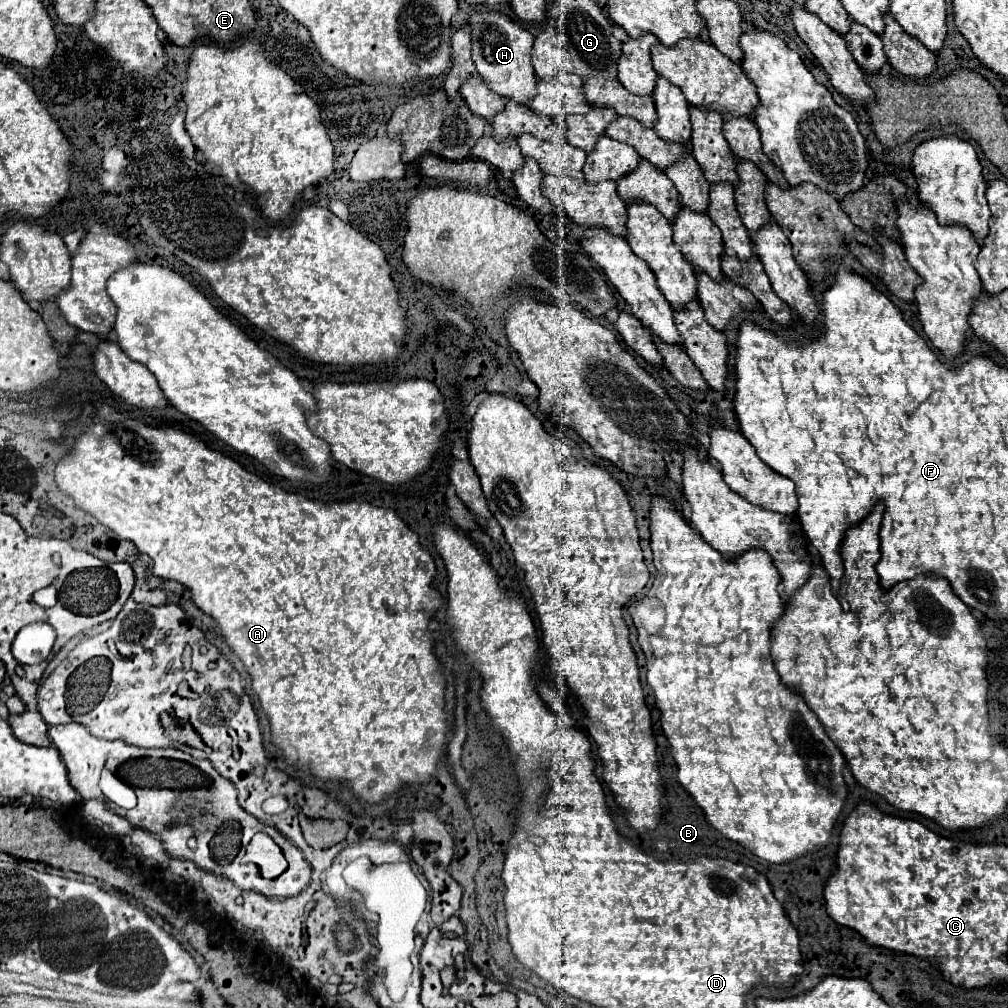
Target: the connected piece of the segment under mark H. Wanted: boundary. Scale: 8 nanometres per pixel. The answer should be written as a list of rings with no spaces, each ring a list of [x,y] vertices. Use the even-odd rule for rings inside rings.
[[[478,9],[468,21],[472,35],[472,61],[476,65],[478,75],[488,83],[492,91],[506,99],[514,99],[522,105],[528,103],[536,95],[536,73],[532,69],[530,53],[532,53],[532,33],[524,29],[520,23],[512,21],[508,15],[490,9]]]

